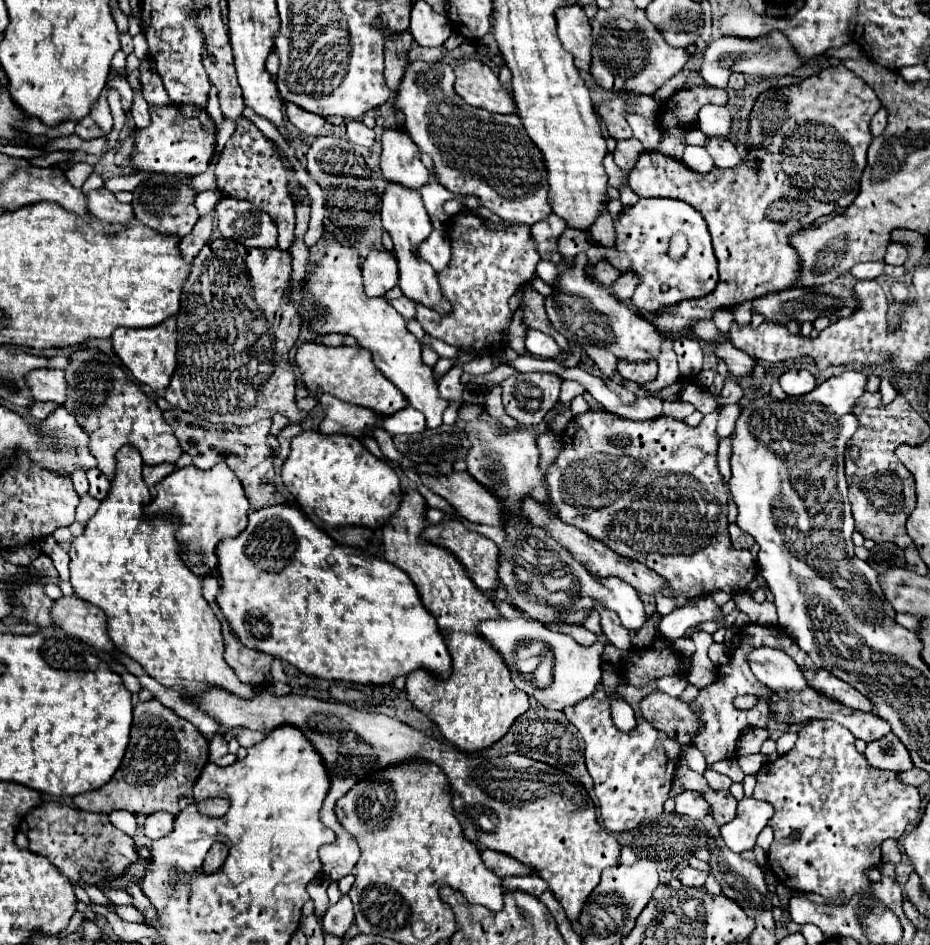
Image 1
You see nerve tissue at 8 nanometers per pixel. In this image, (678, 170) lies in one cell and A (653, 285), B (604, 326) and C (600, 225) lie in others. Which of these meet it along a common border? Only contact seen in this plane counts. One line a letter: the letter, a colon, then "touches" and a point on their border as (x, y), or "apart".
A: touches (710, 238)
B: touches (649, 321)
C: apart

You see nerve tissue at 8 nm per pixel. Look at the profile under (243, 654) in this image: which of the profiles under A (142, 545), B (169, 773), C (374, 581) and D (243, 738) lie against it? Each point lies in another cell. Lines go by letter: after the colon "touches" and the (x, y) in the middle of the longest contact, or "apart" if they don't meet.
A: touches (231, 667)
B: apart
C: touches (246, 645)
D: apart

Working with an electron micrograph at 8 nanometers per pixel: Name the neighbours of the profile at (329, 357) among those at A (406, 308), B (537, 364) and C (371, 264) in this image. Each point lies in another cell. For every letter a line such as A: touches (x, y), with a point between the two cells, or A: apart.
A: apart
B: apart
C: apart

